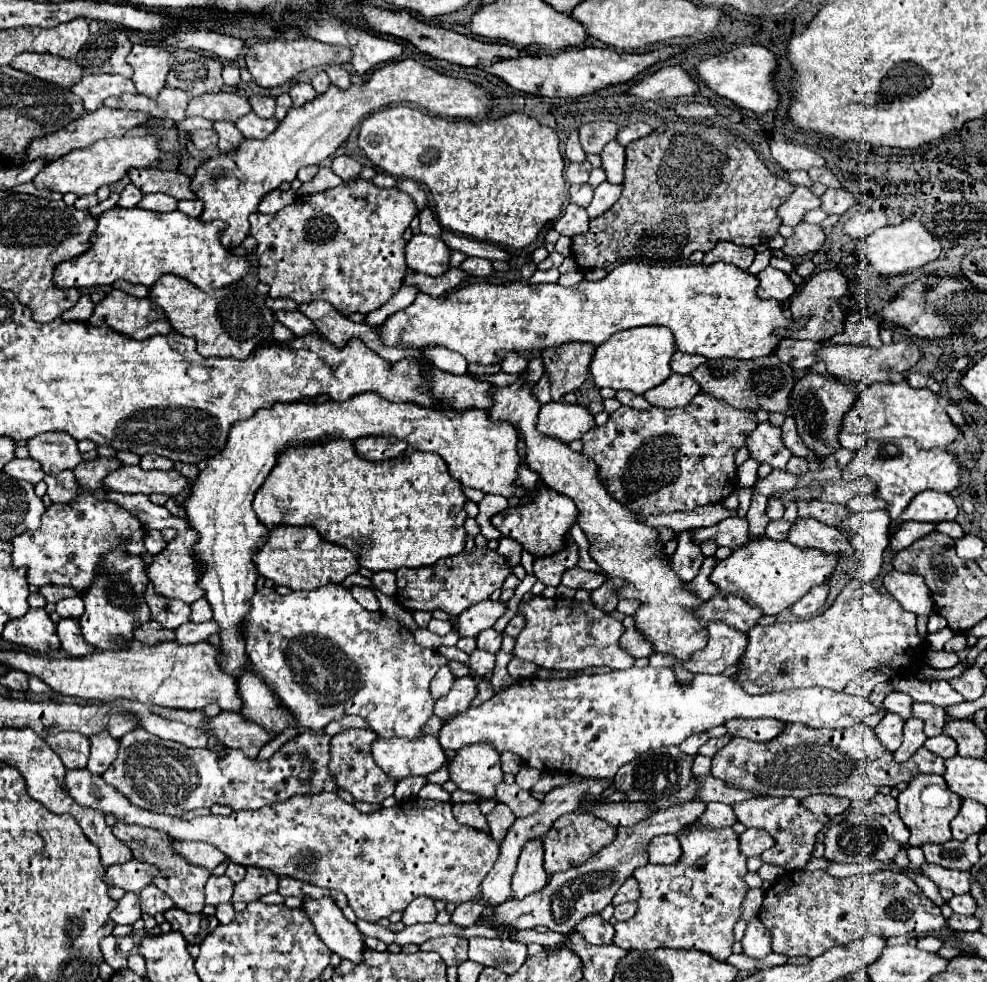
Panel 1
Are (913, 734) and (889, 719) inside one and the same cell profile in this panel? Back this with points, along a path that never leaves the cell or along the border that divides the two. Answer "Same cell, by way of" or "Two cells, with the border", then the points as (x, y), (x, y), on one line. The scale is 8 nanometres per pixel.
Two cells, with the border (893, 753), (896, 752), (896, 750), (898, 750), (898, 748), (900, 748), (900, 746), (902, 745), (905, 721)

